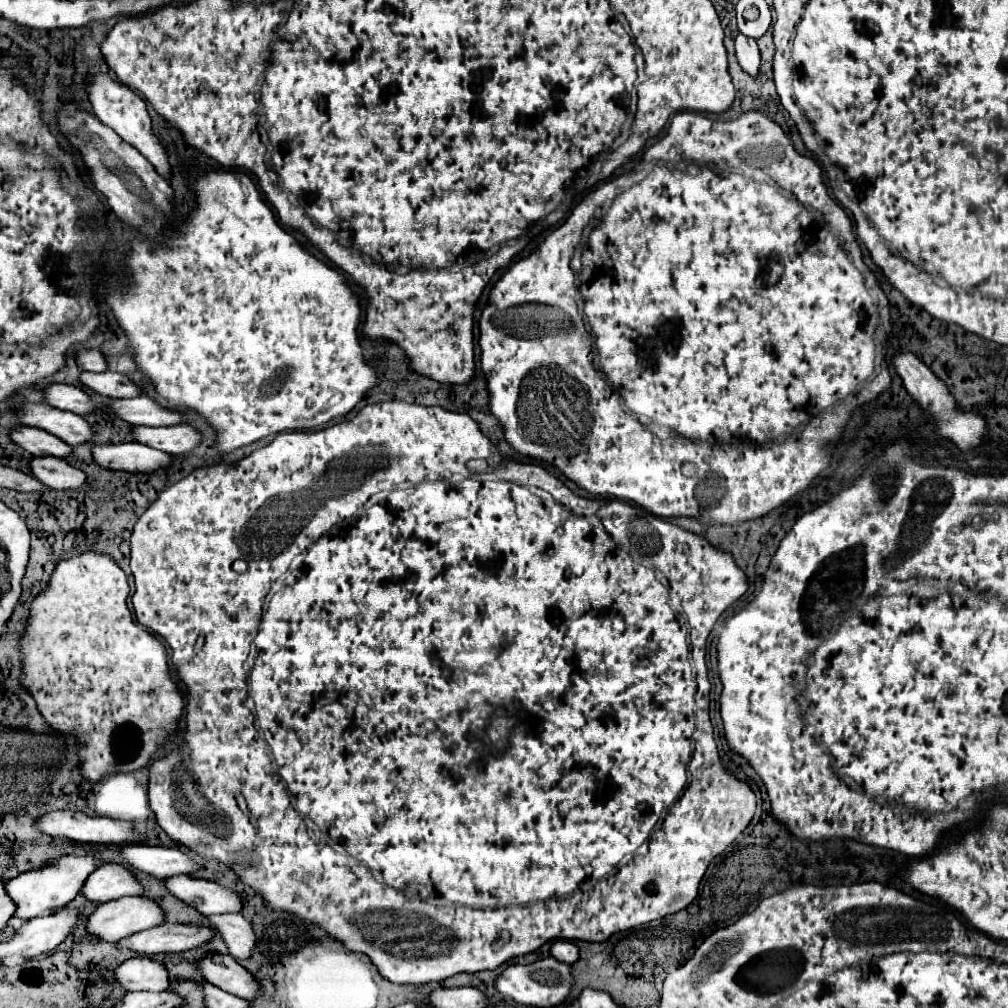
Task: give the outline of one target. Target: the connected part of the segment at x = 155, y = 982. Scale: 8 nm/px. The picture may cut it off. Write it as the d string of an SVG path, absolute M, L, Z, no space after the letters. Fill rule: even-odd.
M136 956L126 960L114 970L114 980L124 986L126 992L162 992L168 988L168 972L162 964L156 964L148 956Z

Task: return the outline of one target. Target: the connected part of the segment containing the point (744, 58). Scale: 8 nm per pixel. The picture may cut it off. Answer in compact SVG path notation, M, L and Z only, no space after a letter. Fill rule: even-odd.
M744 34L736 36L736 58L738 58L738 64L742 66L744 72L748 72L750 76L758 76L760 52L758 52L754 38L748 38Z

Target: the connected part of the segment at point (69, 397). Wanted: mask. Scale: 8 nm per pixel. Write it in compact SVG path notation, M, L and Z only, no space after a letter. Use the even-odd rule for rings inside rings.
M48 384L44 390L44 402L58 410L68 410L74 414L88 414L92 410L88 394L78 386L66 386L66 384Z

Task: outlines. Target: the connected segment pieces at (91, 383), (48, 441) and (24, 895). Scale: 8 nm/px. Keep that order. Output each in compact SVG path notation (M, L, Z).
M82 372L80 374L82 388L94 390L96 394L110 398L134 398L140 394L140 388L134 386L124 374L116 372Z
M14 426L10 430L10 440L32 456L64 458L70 452L70 446L64 444L60 438L56 438L44 430L30 428L30 426L18 426L18 428Z
M62 856L52 866L46 866L42 870L30 870L30 872L24 872L24 874L8 880L4 888L6 888L6 894L16 904L14 918L24 922L24 920L32 920L36 916L64 908L68 902L72 902L76 898L78 888L82 888L82 884L86 882L86 876L90 872L94 872L94 868L96 868L96 862L92 858Z

